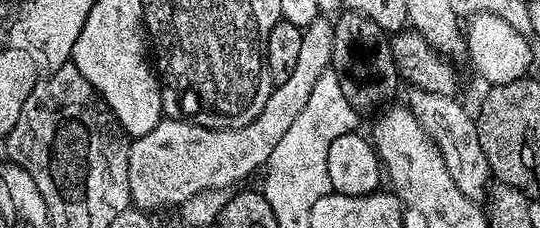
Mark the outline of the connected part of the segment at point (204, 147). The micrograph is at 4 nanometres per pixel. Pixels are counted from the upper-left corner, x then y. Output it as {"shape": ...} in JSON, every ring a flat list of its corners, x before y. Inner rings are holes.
{"shape":[[316,17,303,29,302,49,298,64,294,64,294,72,290,72,287,80,273,85,266,108,262,108,260,115,250,124,217,130,211,126,200,126,195,120,188,119,187,122,184,116,165,116,151,132,146,132,146,136,135,139,128,148,132,206,141,212,153,212,169,202,176,208,204,190,231,188,235,182,250,177,255,170,263,171,274,148,289,131,298,112,305,107,319,76,329,69,334,26,324,18]]}

